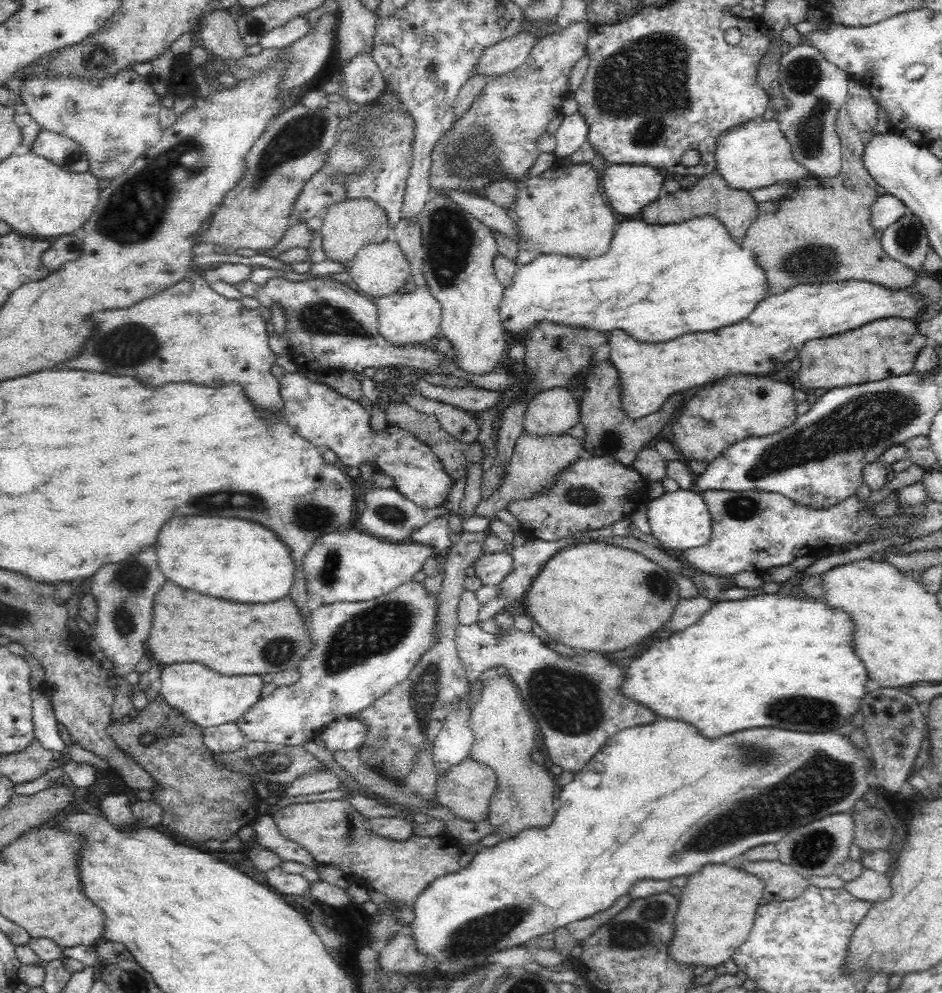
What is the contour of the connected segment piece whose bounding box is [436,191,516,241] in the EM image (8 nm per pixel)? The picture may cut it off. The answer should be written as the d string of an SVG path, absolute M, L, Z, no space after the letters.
M446 191L438 192L436 196L448 197L489 229L501 232L510 240L516 240L516 225L506 215L505 210L481 194L470 195L466 192Z

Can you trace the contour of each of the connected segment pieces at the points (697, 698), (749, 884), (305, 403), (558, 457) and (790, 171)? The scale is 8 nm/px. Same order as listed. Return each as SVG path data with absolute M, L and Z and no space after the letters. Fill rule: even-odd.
M766 594L739 600L722 600L713 603L710 610L689 628L678 632L662 642L656 642L646 654L636 658L628 666L628 678L623 681L622 692L626 698L647 706L658 718L672 718L672 720L688 720L694 728L700 728L702 736L714 740L716 736L726 736L732 732L751 728L788 728L796 732L828 732L838 730L842 724L850 721L850 716L858 710L860 700L865 696L866 670L863 662L852 652L855 624L842 609L833 609L824 598L808 600L808 598L794 598L794 596L777 596Z
M704 864L700 872L688 878L688 884L690 888L684 890L680 910L676 916L676 938L669 946L670 958L682 964L719 966L728 960L748 938L755 921L756 910L765 891L764 881L758 880L757 876L752 876L741 868L732 868L724 864Z
M302 371L284 373L279 378L279 393L283 400L282 416L301 437L316 445L318 448L328 448L335 452L338 462L344 464L351 472L355 473L362 462L376 462L377 468L384 474L391 476L395 482L395 489L402 493L408 500L419 505L420 508L435 509L446 502L452 486L452 479L444 472L442 463L428 446L420 446L420 441L406 430L394 424L388 424L384 430L372 433L370 417L356 418L356 401L337 393L328 385L308 380Z
M525 430L520 432L506 466L507 478L496 494L481 498L478 506L474 508L474 515L492 520L496 512L502 511L513 500L531 499L532 496L542 494L555 482L559 472L566 470L570 464L579 459L578 452L581 449L582 440L566 433L558 434L558 436L534 436Z
M755 120L745 128L727 132L717 140L714 170L720 173L732 189L743 189L751 193L759 188L766 188L780 182L803 179L809 172L800 165L791 154L790 144L780 132L778 120Z

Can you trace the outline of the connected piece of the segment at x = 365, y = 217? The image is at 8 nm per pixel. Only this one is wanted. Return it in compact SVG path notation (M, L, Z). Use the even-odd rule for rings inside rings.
M361 198L350 199L335 204L322 216L322 248L326 259L339 262L344 268L352 266L355 254L365 245L380 244L391 238L387 213L380 209L375 201Z

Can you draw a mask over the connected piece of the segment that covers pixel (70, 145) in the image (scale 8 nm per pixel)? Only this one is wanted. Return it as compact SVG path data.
M46 129L38 130L30 153L43 156L68 172L83 173L88 170L88 157L80 144Z

